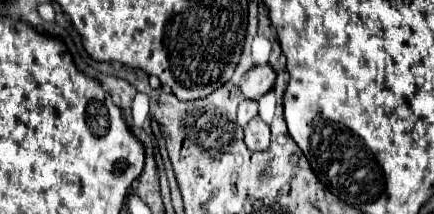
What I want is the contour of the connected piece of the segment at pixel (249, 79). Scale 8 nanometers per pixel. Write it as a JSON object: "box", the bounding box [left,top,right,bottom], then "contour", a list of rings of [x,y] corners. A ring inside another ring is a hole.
{"box":[241,64,275,100],"contour":[[[269,64],[251,68],[241,78],[241,92],[247,100],[259,100],[263,94],[267,94],[275,84],[275,72]]]}

